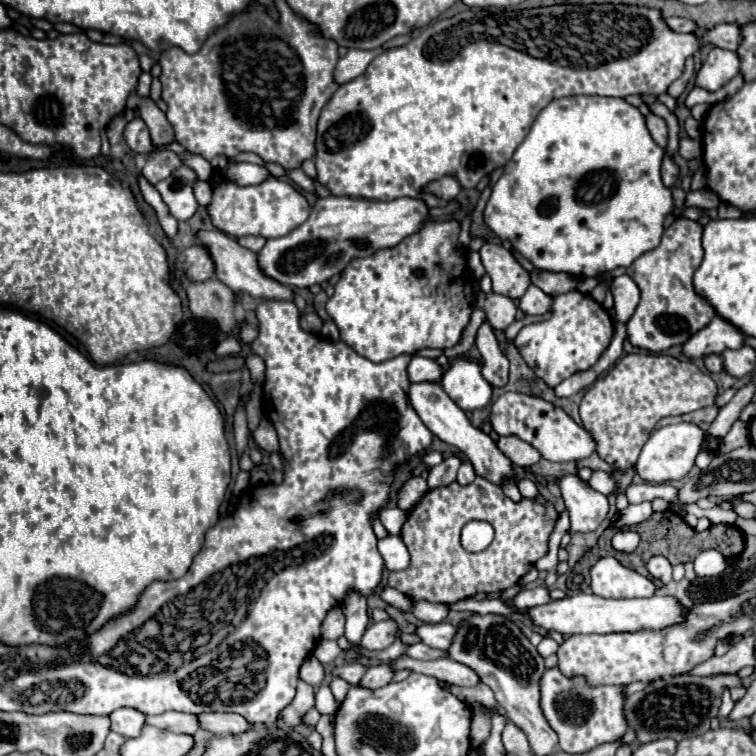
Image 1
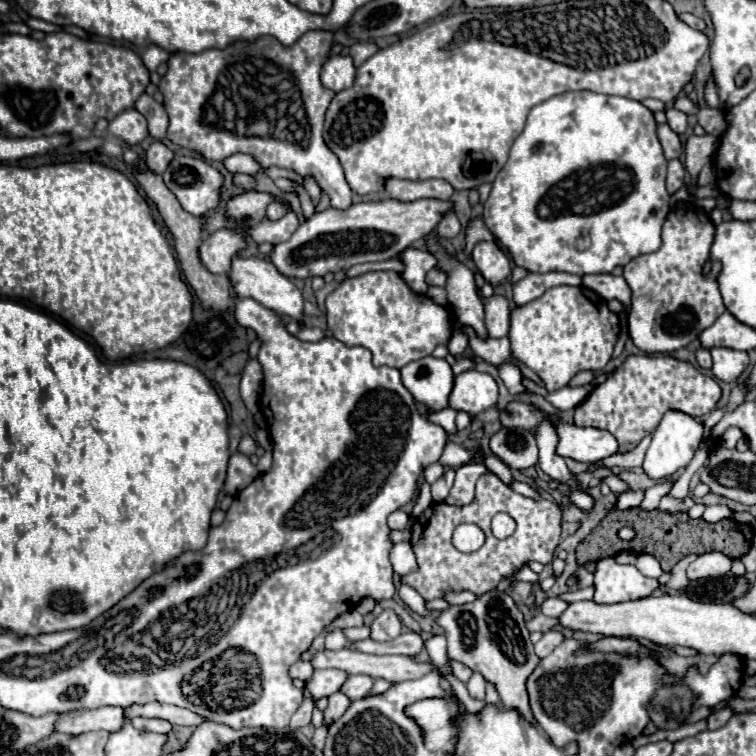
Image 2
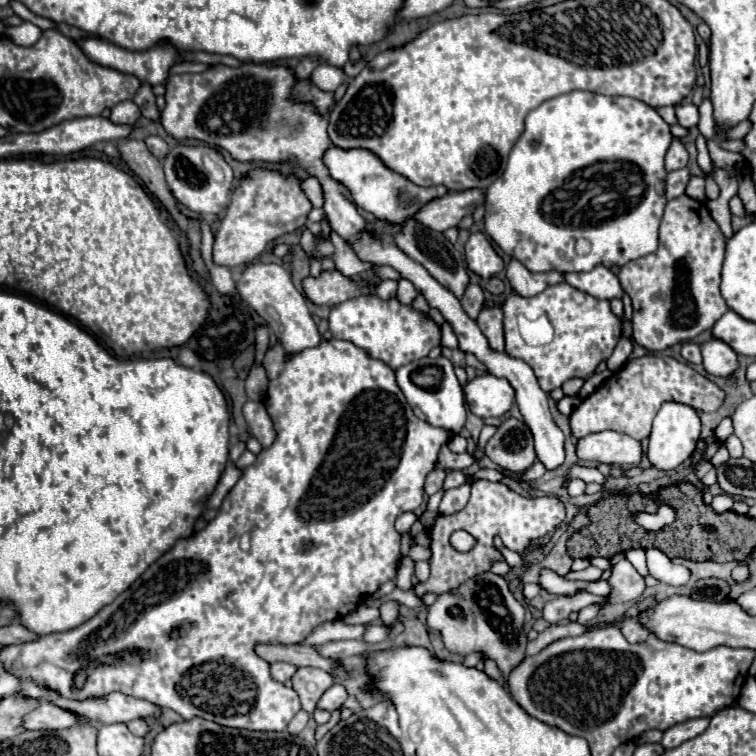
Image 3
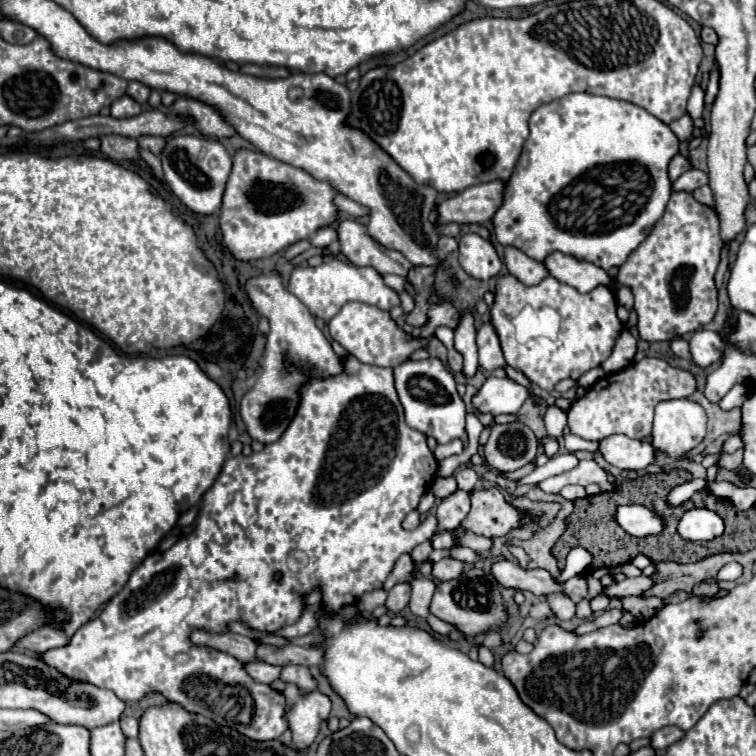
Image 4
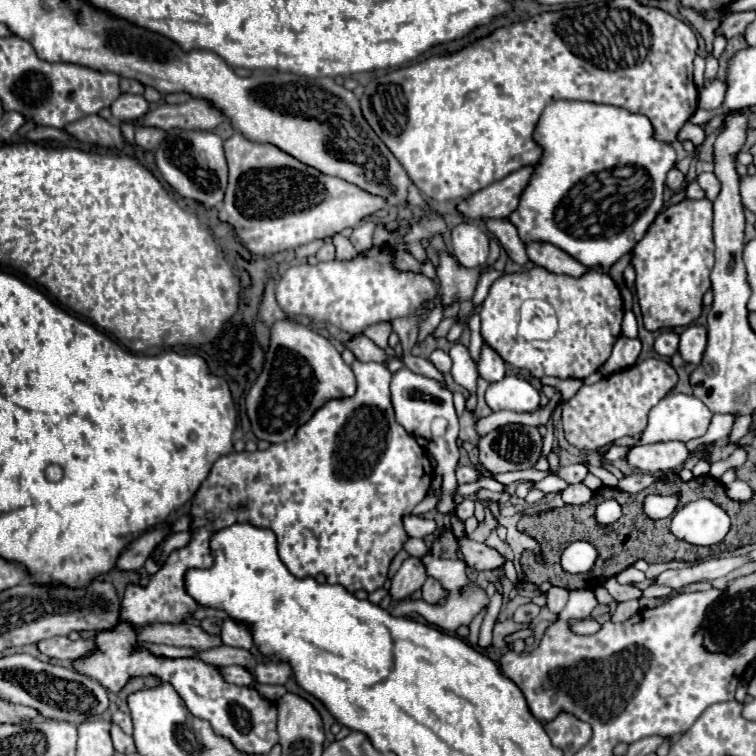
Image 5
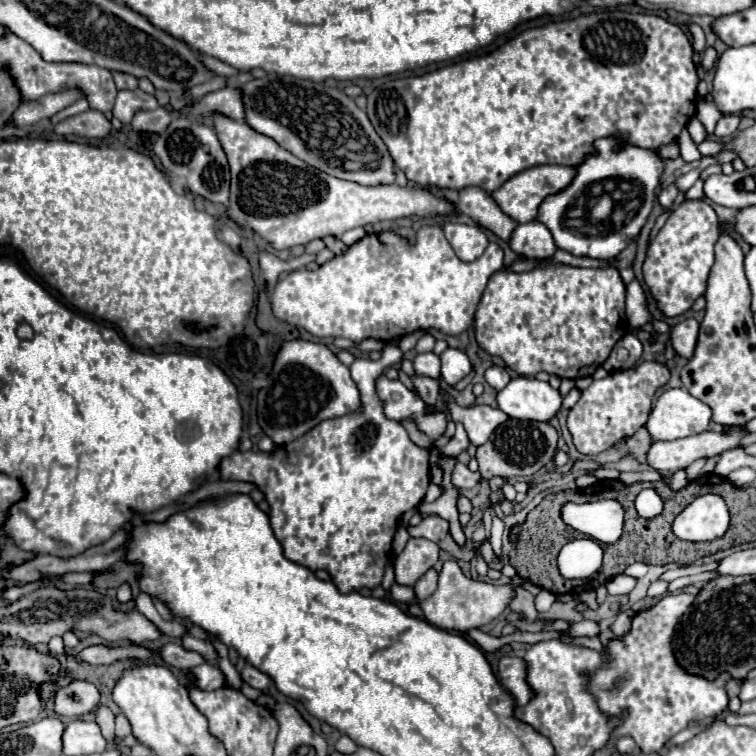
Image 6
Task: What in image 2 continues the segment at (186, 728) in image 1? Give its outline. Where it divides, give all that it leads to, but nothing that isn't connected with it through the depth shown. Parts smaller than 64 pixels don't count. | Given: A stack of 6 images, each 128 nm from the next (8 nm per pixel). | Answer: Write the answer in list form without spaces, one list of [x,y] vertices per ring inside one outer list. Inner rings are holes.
[[[134,718],[132,724],[140,730],[148,730],[148,732],[172,732],[172,724],[168,720],[160,720],[160,718]]]

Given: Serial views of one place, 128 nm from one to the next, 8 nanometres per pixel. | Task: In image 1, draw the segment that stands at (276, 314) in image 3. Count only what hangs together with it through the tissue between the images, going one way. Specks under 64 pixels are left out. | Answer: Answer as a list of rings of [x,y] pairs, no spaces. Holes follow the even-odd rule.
[[[198,230],[196,232],[196,244],[204,246],[214,262],[214,276],[228,284],[228,288],[236,290],[236,292],[244,292],[250,294],[254,298],[270,298],[270,300],[292,300],[292,290],[268,276],[262,274],[262,270],[258,268],[258,260],[256,254],[250,252],[248,248],[242,248],[238,244],[236,238],[220,232],[220,230]]]

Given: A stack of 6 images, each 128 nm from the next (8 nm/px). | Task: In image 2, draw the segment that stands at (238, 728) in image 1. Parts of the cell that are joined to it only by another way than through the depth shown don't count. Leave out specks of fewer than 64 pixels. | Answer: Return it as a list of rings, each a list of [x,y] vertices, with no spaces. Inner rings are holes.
[[[132,704],[132,706],[126,708],[126,712],[128,712],[128,718],[134,718],[134,716],[162,718],[162,720],[168,720],[168,722],[172,722],[172,724],[194,726],[194,728],[206,722],[204,716],[198,716],[198,714],[194,714],[192,710],[180,708],[180,706],[170,706],[170,704],[144,704],[144,706]]]

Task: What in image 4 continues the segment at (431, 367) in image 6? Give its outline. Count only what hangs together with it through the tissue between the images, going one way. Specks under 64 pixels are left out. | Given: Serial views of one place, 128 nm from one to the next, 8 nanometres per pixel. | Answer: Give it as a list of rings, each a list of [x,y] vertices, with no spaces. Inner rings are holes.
[[[454,348],[448,350],[448,367],[451,372],[454,372],[456,376],[462,374],[462,366],[464,366],[464,360],[462,360],[462,354],[458,354]]]

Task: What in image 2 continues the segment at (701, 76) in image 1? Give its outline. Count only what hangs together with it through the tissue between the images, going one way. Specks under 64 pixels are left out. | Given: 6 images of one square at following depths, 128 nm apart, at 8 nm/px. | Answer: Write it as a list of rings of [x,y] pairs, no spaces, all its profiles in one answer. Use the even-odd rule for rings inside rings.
[[[710,74],[710,80],[706,82],[706,88],[704,88],[704,100],[710,108],[720,108],[720,96],[718,96],[718,88],[714,84],[712,74]]]

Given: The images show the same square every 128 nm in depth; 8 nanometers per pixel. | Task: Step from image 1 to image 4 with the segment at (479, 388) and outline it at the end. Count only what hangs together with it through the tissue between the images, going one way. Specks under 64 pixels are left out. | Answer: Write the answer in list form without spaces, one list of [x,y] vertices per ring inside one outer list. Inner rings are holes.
[[[486,378],[482,388],[472,396],[472,406],[478,414],[516,414],[528,400],[526,388],[510,378]]]

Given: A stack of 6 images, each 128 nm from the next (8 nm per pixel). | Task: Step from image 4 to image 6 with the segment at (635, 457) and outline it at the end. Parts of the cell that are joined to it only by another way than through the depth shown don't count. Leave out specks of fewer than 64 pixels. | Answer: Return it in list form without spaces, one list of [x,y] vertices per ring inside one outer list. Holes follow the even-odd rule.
[[[734,430],[732,434],[716,434],[716,432],[702,432],[696,436],[678,438],[672,442],[654,442],[646,454],[646,462],[650,468],[658,470],[660,474],[674,474],[676,470],[686,468],[696,458],[722,454],[738,446],[740,438],[746,432]]]

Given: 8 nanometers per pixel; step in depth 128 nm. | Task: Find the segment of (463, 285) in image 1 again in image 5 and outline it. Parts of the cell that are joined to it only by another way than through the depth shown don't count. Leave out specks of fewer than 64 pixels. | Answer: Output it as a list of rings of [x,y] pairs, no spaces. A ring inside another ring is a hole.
[[[364,332],[352,334],[350,340],[342,342],[348,350],[352,350],[352,354],[360,360],[360,362],[380,362],[386,364],[388,354],[386,350],[382,350],[380,346],[376,346],[368,336],[364,336]]]

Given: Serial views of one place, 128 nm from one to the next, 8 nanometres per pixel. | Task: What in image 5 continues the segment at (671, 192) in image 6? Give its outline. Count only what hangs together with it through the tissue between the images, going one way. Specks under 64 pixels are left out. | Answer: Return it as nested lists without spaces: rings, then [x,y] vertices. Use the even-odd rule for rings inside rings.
[[[674,166],[670,172],[668,172],[668,180],[666,180],[666,186],[672,188],[672,190],[680,190],[684,184],[684,174]]]

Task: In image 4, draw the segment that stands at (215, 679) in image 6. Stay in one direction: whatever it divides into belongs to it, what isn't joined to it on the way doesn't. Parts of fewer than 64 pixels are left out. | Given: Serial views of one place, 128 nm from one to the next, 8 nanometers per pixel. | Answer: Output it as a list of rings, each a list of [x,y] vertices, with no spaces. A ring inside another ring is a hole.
[[[250,662],[246,664],[246,668],[254,680],[260,680],[264,684],[272,684],[274,680],[280,678],[280,672],[282,672],[282,666],[274,666],[268,662]]]

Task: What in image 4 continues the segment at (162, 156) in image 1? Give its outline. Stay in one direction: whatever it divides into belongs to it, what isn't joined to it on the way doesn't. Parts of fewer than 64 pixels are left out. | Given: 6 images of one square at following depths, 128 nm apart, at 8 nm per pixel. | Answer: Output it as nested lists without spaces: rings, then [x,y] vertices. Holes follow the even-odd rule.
[[[142,136],[142,138],[138,140],[138,144],[140,144],[142,150],[150,150],[150,152],[154,152],[154,154],[160,154],[166,142],[164,142],[164,138],[160,138],[160,136]]]

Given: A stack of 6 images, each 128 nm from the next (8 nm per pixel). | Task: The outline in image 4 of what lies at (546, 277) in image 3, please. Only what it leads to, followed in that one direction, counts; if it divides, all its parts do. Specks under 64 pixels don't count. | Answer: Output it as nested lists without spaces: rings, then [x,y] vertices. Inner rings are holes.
[[[504,248],[504,262],[508,272],[526,286],[536,286],[548,276],[548,270],[544,264],[524,256],[524,252],[516,248]]]

